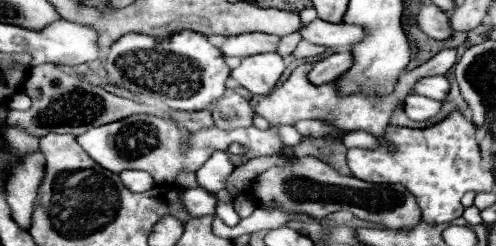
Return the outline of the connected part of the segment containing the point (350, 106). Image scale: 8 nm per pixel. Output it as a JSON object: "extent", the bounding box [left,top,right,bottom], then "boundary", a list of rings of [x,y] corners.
{"extent":[256,48,456,136],"boundary":[[[450,48],[450,50],[440,50],[436,56],[432,56],[426,64],[410,70],[410,72],[404,72],[400,78],[398,78],[398,84],[394,88],[394,92],[390,96],[382,96],[382,98],[366,98],[366,96],[360,96],[360,94],[354,94],[354,96],[338,96],[336,92],[336,82],[328,82],[328,84],[322,84],[322,86],[314,86],[314,84],[308,84],[308,72],[312,68],[312,64],[304,64],[304,66],[298,66],[290,78],[276,86],[270,94],[266,94],[258,106],[256,106],[256,112],[260,116],[264,116],[270,124],[294,124],[298,120],[326,120],[326,122],[332,122],[334,126],[338,126],[340,130],[346,130],[346,132],[352,132],[352,130],[366,130],[374,136],[382,136],[384,134],[384,128],[388,126],[388,118],[394,110],[394,106],[398,102],[402,102],[408,94],[412,94],[412,84],[418,80],[418,78],[424,78],[424,76],[436,76],[436,74],[446,74],[454,64],[456,64],[456,50]]]}

